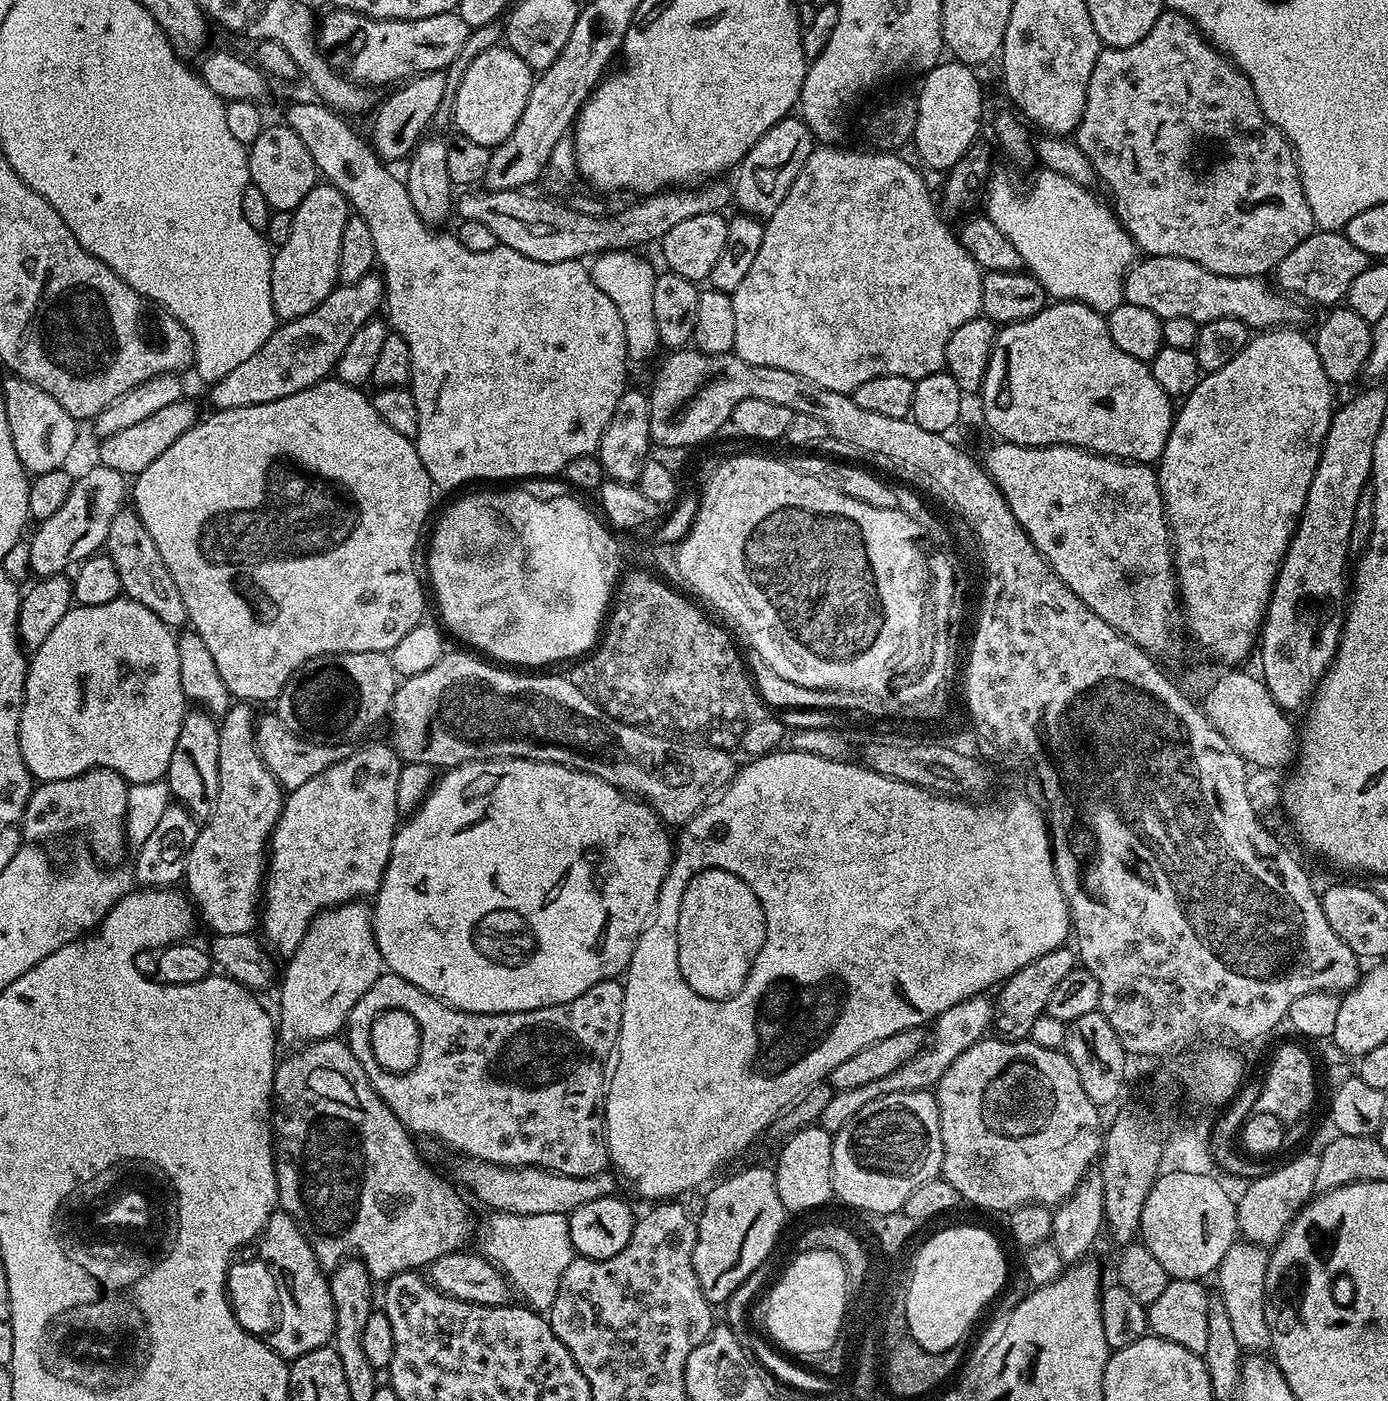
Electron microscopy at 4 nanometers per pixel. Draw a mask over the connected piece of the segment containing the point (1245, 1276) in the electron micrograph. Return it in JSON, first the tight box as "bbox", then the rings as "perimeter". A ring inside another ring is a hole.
{"bbox":[1214,1242,1270,1354],"perimeter":[[[1237,1242],[1226,1250],[1226,1258],[1222,1258],[1214,1280],[1220,1283],[1218,1294],[1226,1306],[1226,1315],[1238,1337],[1238,1346],[1242,1350],[1256,1354],[1269,1347],[1270,1326],[1266,1322],[1266,1314],[1270,1303],[1270,1294],[1266,1290],[1266,1274],[1268,1273],[1269,1253],[1261,1245]]]}

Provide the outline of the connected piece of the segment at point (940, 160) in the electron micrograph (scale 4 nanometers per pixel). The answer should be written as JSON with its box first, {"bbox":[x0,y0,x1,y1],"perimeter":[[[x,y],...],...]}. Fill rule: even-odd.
{"bbox":[914,62,984,170],"perimeter":[[[941,62],[923,73],[924,85],[916,100],[914,145],[921,162],[928,168],[951,170],[981,135],[980,115],[984,112],[984,96],[980,93],[980,80],[969,65],[951,63]]]}

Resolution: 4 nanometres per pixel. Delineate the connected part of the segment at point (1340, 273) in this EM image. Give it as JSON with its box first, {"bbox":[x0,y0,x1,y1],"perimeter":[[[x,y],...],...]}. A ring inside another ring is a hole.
{"bbox":[1274,230,1370,306],"perimeter":[[[1314,230],[1274,270],[1274,284],[1279,291],[1293,297],[1303,298],[1309,305],[1328,304],[1336,306],[1347,297],[1350,290],[1350,282],[1362,274],[1369,266],[1370,258],[1350,242],[1350,238],[1344,236],[1343,231],[1321,232]]]}

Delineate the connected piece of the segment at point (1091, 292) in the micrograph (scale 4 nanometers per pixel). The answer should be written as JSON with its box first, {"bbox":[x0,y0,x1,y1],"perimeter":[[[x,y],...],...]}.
{"bbox":[986,168,1138,314],"perimeter":[[[1049,168],[1037,171],[1036,181],[1028,192],[1019,192],[1004,176],[993,175],[986,184],[986,214],[1011,244],[1022,254],[1024,268],[1036,277],[1053,301],[1077,300],[1101,314],[1113,312],[1124,300],[1124,275],[1138,256],[1138,249],[1130,234],[1124,229],[1115,211],[1095,196],[1095,191],[1054,174]]]}

